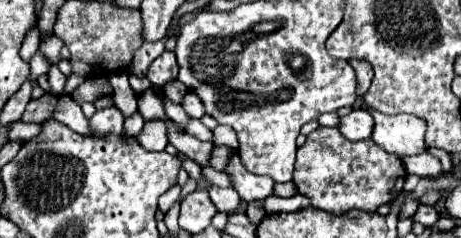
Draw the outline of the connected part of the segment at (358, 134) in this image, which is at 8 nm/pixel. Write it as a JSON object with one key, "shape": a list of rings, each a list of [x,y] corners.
{"shape":[[[365,109],[351,111],[347,117],[341,117],[339,131],[349,139],[349,141],[361,141],[369,139],[373,133],[373,117]]]}

